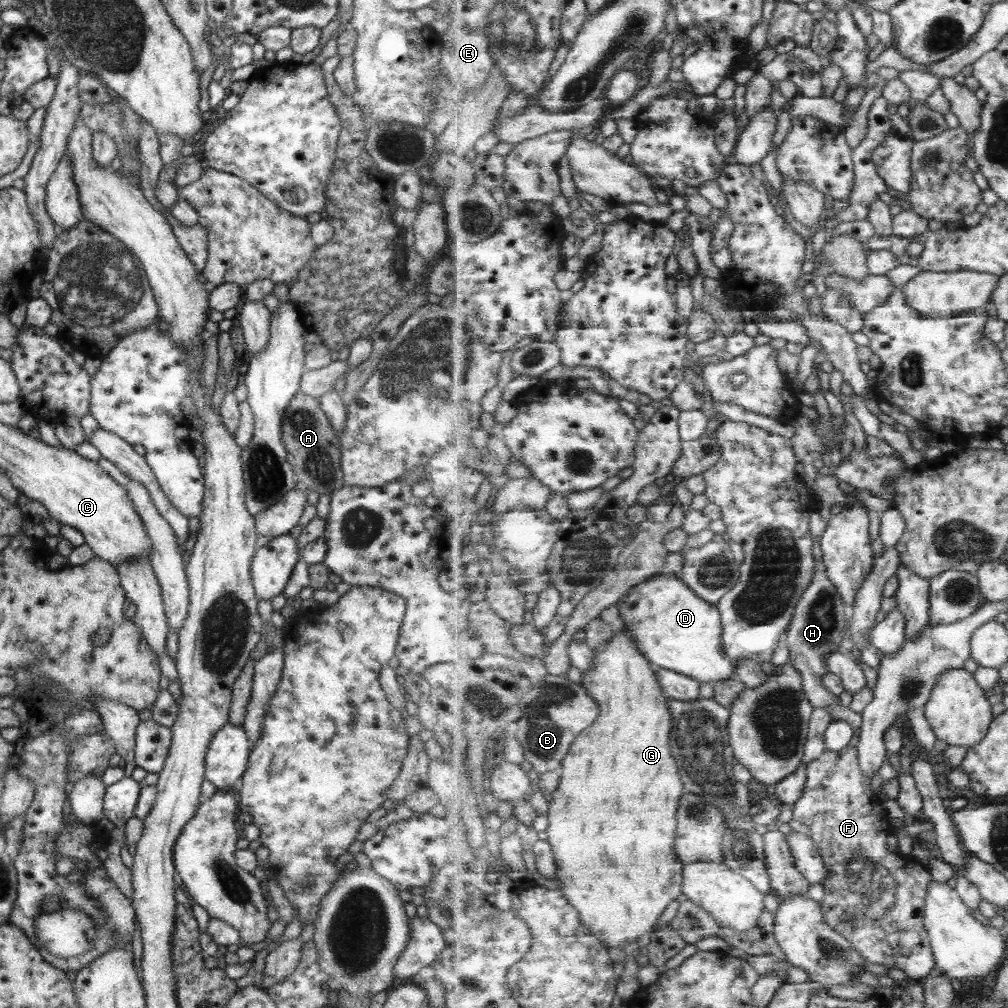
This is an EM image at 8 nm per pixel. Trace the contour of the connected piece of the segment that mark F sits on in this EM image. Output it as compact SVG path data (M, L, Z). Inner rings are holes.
M847 746L839 752L826 751L806 765L807 782L803 796L792 810L794 820L810 829L831 874L822 884L825 896L820 900L826 923L851 941L853 948L869 962L902 970L907 980L924 980L937 972L930 933L925 925L927 889L935 882L935 872L911 854L889 852L887 840L893 832L890 817L883 813L882 802L871 788L871 782L859 764L858 747Z

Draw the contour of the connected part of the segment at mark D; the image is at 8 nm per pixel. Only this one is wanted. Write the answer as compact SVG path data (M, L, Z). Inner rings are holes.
M666 572L656 574L651 580L631 589L631 593L621 599L616 607L620 614L619 621L625 622L625 628L635 637L643 656L653 666L680 672L689 678L710 684L719 680L729 681L732 674L736 672L734 661L727 656L726 650L723 648L722 613L719 612L716 605L699 597L699 594L695 593L687 582L681 581L677 574Z

